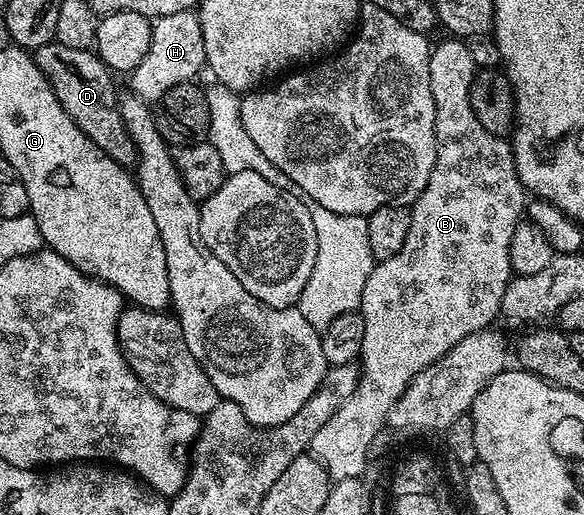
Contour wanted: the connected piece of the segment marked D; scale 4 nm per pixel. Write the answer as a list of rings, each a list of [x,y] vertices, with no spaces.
[[[53,40],[37,48],[32,55],[36,66],[47,76],[52,91],[55,92],[55,98],[62,104],[63,111],[74,120],[74,124],[94,140],[109,158],[122,167],[133,167],[138,160],[136,148],[121,118],[113,75],[95,51],[69,48]]]

